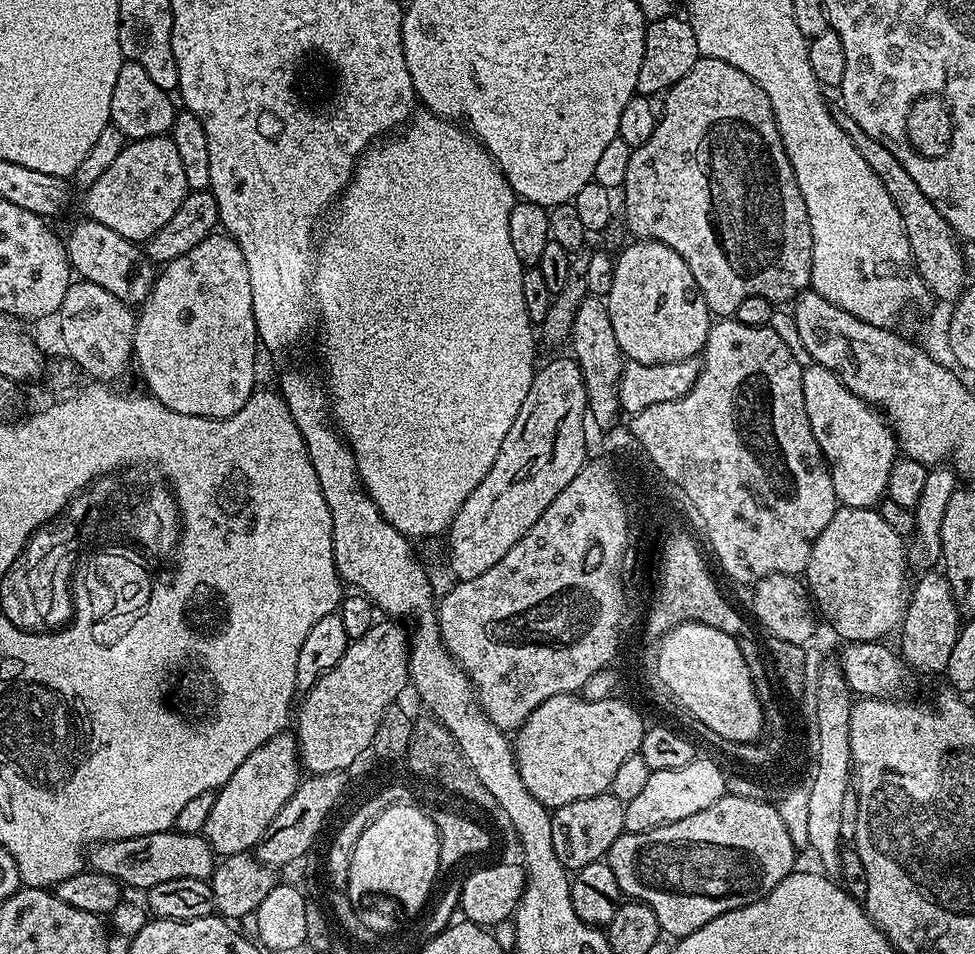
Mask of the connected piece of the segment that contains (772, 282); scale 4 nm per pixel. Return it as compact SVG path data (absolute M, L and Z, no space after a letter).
M705 56L697 60L695 66L675 86L669 88L663 97L664 108L659 113L654 134L642 146L633 148L630 167L626 169L626 178L622 195L624 195L624 220L633 232L633 237L642 240L656 240L675 250L690 266L690 274L694 274L694 282L698 282L698 290L708 304L709 313L720 318L728 318L736 313L738 305L745 298L761 296L773 302L779 300L795 301L801 292L805 291L812 282L812 231L810 218L806 210L806 202L802 198L802 190L798 190L794 170L788 161L784 143L774 118L774 110L770 98L758 86L755 80L742 74L738 66L730 66L730 62L722 62L718 58Z

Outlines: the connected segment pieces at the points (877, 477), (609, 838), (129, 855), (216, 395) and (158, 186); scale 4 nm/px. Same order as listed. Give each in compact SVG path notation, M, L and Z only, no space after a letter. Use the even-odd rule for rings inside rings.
M810 363L802 374L802 398L806 402L806 418L814 438L822 450L828 473L834 482L834 494L845 508L876 508L885 498L890 478L890 466L898 459L898 445L885 417L862 398L855 396L846 386L821 364Z
M611 791L603 792L590 798L578 798L578 802L570 802L566 806L555 809L551 813L552 825L550 826L550 838L554 838L554 854L558 854L558 862L569 870L575 870L582 866L590 866L590 862L604 860L608 855L610 846L624 833L624 805Z
M169 830L125 840L102 840L91 845L86 864L91 871L109 875L121 886L133 884L147 890L174 878L208 880L214 867L214 853L203 835Z
M207 236L194 246L194 250L174 258L159 269L152 282L152 293L136 317L132 359L134 368L140 371L148 387L145 389L155 400L162 402L162 406L178 414L211 420L224 420L238 414L257 387L256 348L258 337L250 294L250 270L246 270L246 258L242 258L242 250L231 236Z
M171 135L133 140L125 143L118 158L83 193L83 215L89 220L102 222L102 226L110 226L110 230L122 234L122 238L146 242L155 232L162 230L170 218L174 218L189 191Z

